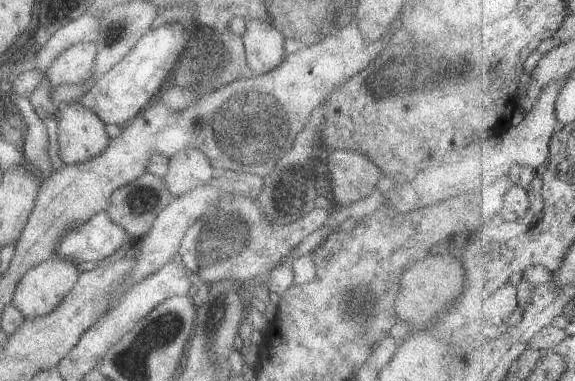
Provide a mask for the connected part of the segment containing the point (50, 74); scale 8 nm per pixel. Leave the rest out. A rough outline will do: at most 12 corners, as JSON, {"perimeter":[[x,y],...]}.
{"perimeter":[[96,44],[66,47],[44,71],[51,86],[88,80]]}

